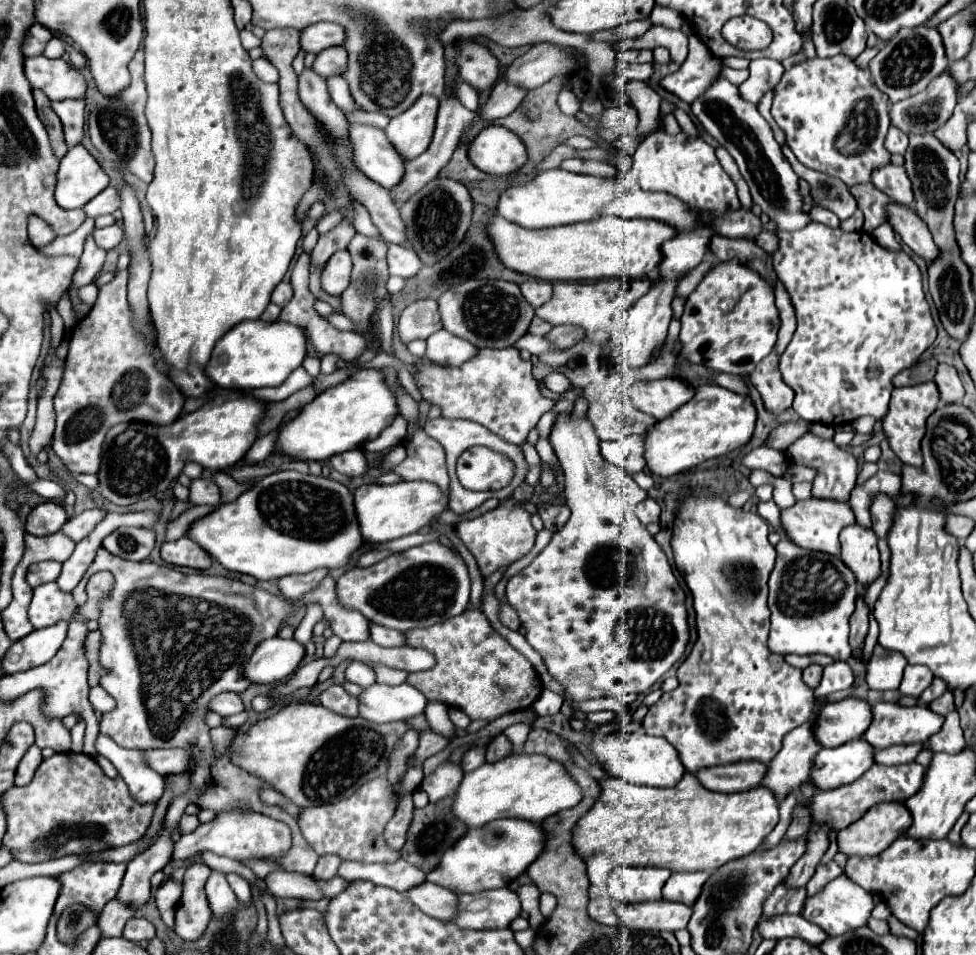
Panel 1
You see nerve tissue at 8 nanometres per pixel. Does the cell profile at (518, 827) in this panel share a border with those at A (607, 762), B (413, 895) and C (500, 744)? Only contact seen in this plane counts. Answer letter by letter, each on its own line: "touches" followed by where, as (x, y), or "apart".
A: apart
B: touches (442, 886)
C: apart

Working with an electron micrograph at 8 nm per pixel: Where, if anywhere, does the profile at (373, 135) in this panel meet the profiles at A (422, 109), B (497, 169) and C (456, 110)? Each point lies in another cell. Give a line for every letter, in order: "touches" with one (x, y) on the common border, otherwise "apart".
A: touches (393, 146)
B: apart
C: touches (401, 178)

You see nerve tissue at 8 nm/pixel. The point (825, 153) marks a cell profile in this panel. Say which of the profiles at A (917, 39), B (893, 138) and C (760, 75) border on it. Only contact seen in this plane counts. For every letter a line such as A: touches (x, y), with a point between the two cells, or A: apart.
A: touches (876, 85)
B: touches (884, 141)
C: touches (779, 80)

